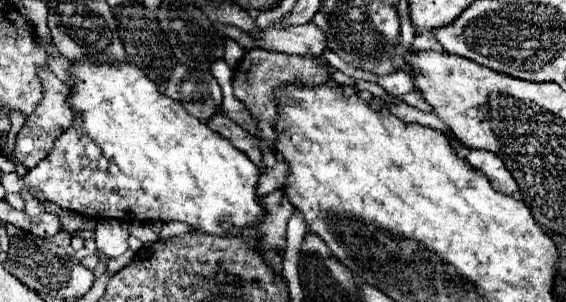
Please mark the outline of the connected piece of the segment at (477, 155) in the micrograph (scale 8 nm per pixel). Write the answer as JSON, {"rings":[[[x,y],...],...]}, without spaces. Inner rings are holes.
{"rings":[[[472,149],[472,151],[466,155],[466,161],[472,165],[472,169],[482,171],[482,173],[490,179],[492,187],[500,189],[502,193],[512,195],[512,193],[516,191],[516,181],[512,181],[512,175],[508,173],[508,169],[506,169],[504,163],[500,161],[500,157],[496,157],[494,153]]]}

